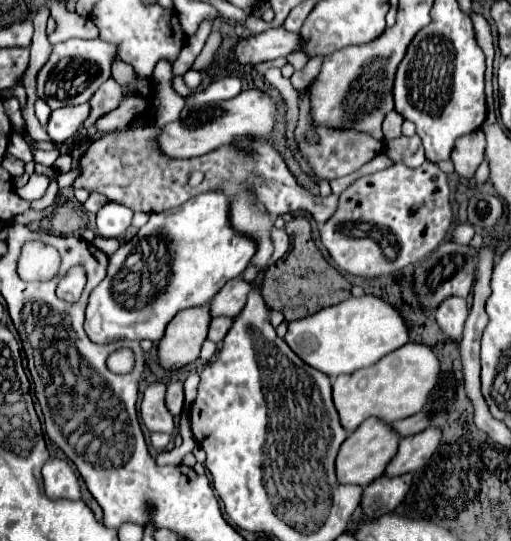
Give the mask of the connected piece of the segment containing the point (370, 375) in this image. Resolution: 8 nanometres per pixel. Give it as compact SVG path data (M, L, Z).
M415 341L385 355L371 367L359 369L351 375L339 375L333 383L333 401L339 411L341 425L351 433L367 417L379 417L385 423L393 423L419 413L427 405L431 391L437 387L439 375L441 363L433 347L425 347Z

